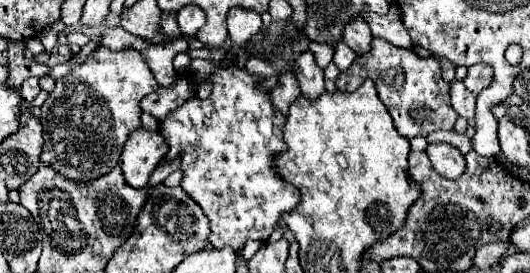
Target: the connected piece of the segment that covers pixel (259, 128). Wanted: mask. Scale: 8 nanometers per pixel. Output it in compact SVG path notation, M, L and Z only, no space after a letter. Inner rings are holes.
M236 66L220 68L212 74L212 94L208 100L194 98L180 106L160 124L160 134L168 144L168 158L182 150L184 178L180 186L202 206L210 220L210 242L214 248L232 246L242 250L246 240L264 242L282 212L300 202L300 192L284 182L274 170L274 154L286 150L282 128L286 116L278 116L268 94L256 90L258 78Z

